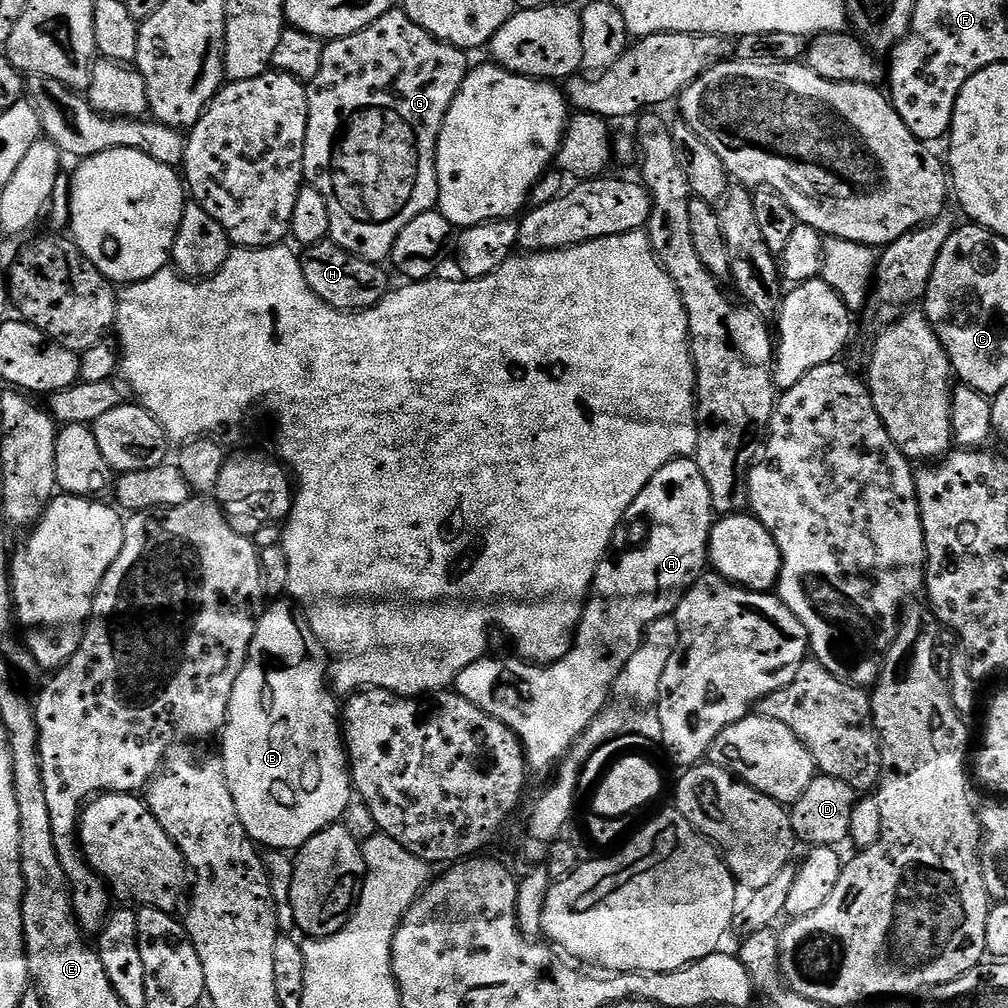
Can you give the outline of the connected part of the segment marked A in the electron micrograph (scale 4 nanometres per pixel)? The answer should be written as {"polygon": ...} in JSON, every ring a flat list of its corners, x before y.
{"polygon":[[695,459,675,460,662,466,662,470,650,478,642,494,634,498,612,535,611,549,594,574,592,590,584,605,584,615,574,629,574,639,568,653,547,666,519,658,481,658,458,674,454,691,481,708,487,716,502,722,520,739,524,745,524,758,533,773,548,772,552,767,553,771,572,751,580,735,605,711,604,703,608,695,613,695,616,679,623,674,626,662,634,658,648,627,664,616,672,616,685,592,705,575,709,567,708,539,713,523,710,486,706,486,706,478,702,478,702,470,696,465]]}

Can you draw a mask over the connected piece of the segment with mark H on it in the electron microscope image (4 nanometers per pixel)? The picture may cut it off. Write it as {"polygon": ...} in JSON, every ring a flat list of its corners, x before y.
{"polygon":[[330,238,320,244,307,245,300,256,300,265,313,294,340,312,363,312,390,291,388,276,379,263,350,254,350,250,338,246]]}

